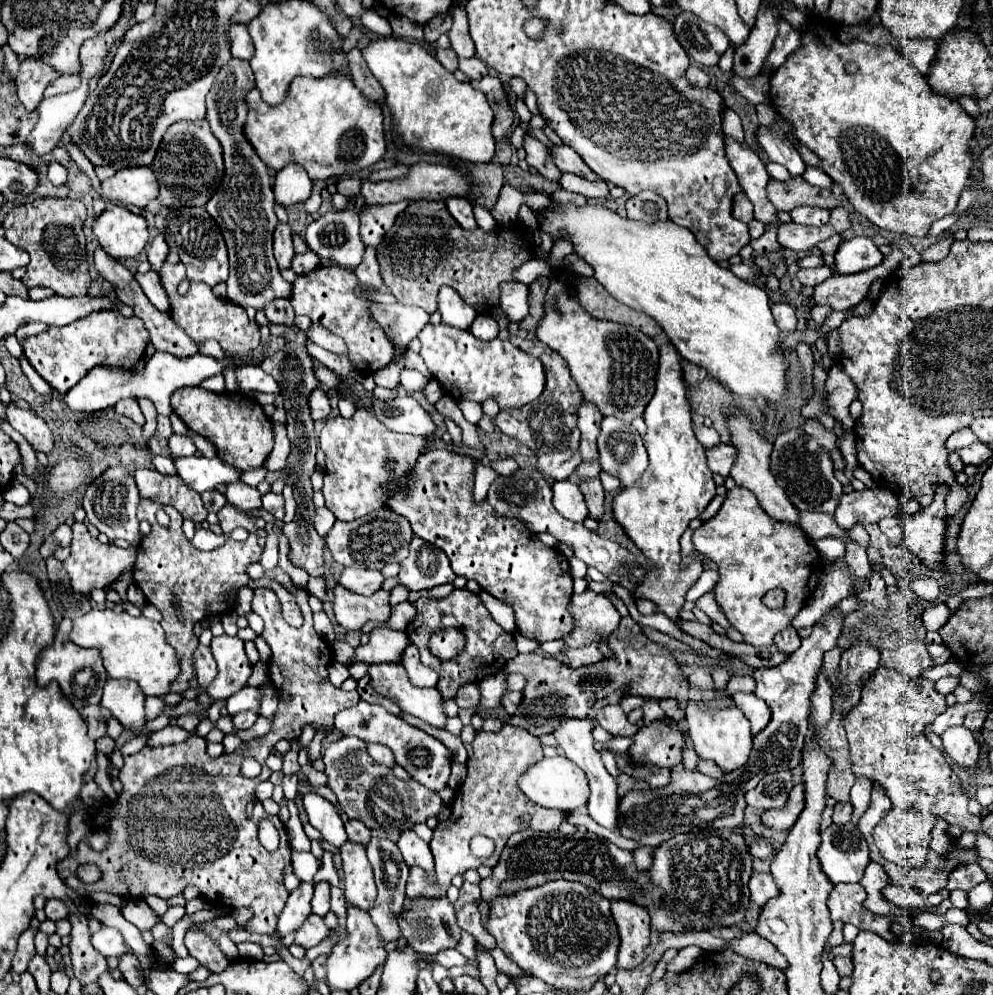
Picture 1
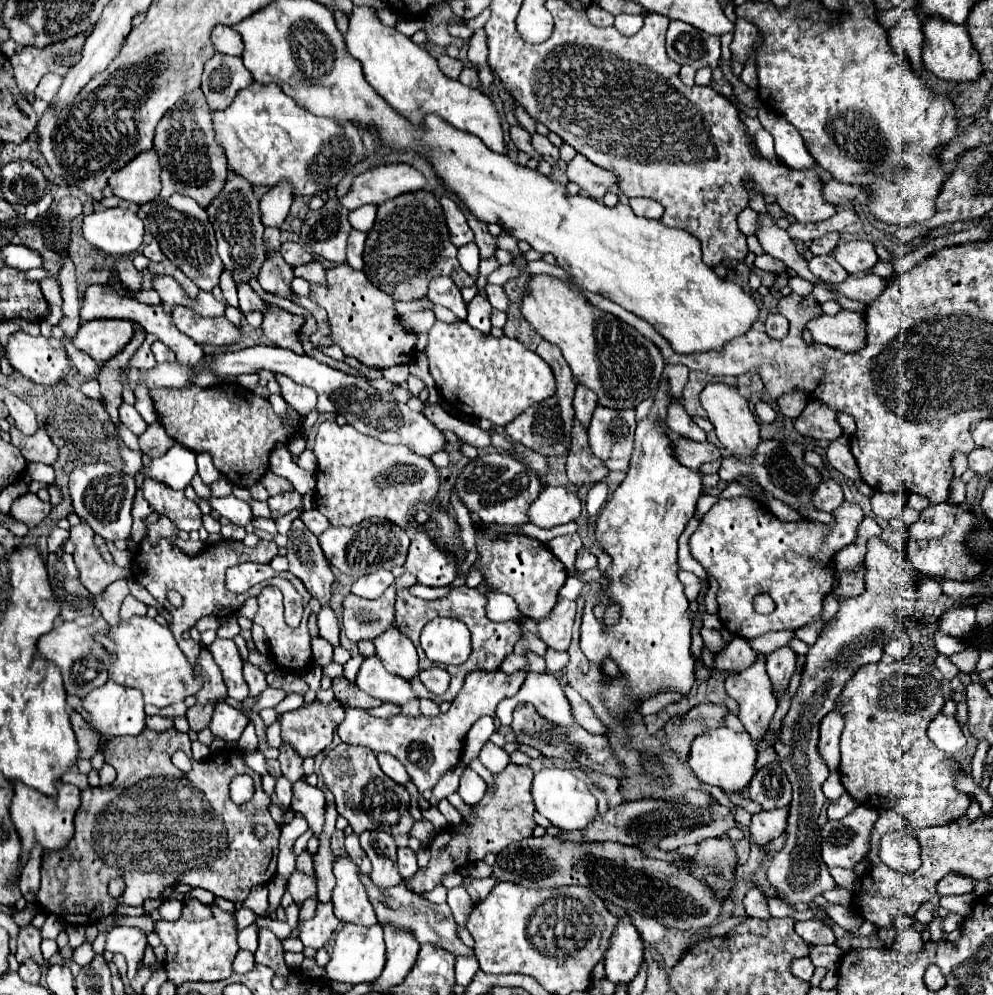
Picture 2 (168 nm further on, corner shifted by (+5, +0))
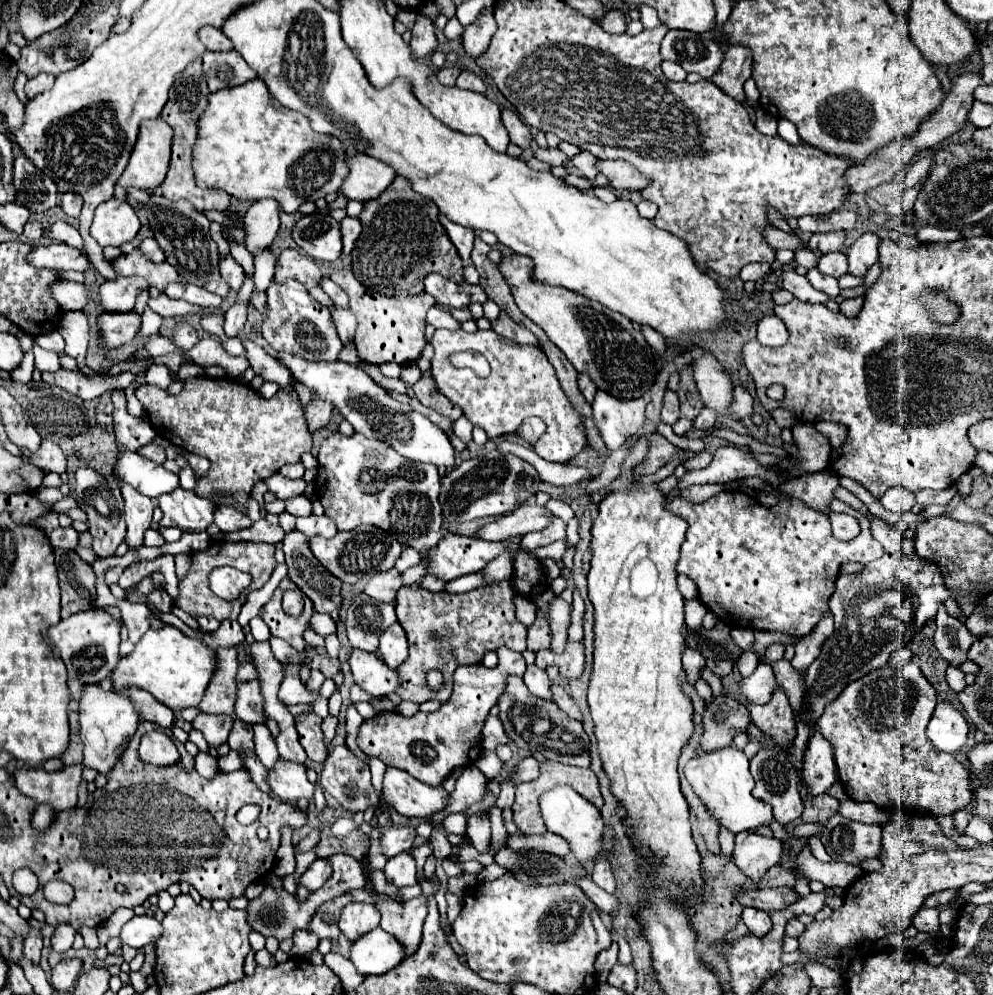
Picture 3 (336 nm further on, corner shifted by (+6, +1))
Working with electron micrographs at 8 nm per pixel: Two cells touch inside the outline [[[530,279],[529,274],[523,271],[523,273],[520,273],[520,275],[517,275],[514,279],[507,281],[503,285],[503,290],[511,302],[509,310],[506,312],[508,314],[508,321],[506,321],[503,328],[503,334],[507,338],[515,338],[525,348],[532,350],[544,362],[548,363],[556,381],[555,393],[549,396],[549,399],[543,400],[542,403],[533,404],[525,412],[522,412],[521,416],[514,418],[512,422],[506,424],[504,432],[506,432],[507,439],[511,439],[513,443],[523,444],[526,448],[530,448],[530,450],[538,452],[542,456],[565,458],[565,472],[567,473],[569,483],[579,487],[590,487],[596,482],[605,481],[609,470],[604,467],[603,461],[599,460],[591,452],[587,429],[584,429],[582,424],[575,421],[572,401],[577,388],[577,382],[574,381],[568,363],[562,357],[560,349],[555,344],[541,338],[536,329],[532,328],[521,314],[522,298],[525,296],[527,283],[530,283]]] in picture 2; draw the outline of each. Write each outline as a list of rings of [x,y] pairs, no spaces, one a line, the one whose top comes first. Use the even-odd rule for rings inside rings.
[[[526,271],[520,273],[514,277],[514,279],[507,281],[503,285],[503,290],[508,295],[509,301],[509,310],[508,321],[503,328],[503,334],[507,338],[515,338],[528,350],[532,350],[535,354],[538,354],[548,363],[548,366],[552,369],[554,373],[554,378],[556,381],[555,393],[552,396],[549,396],[549,399],[543,400],[542,403],[533,404],[530,408],[527,408],[525,412],[522,412],[521,416],[518,416],[512,420],[512,422],[506,424],[504,427],[504,432],[506,432],[507,439],[511,439],[513,443],[520,443],[530,448],[534,452],[542,454],[546,457],[554,458],[566,458],[568,451],[571,448],[572,440],[572,429],[574,426],[574,410],[572,406],[572,401],[574,399],[575,391],[577,388],[577,382],[574,381],[572,371],[562,357],[560,349],[555,344],[547,342],[544,338],[541,338],[540,335],[536,332],[535,328],[532,328],[528,321],[523,318],[521,314],[522,298],[525,296],[525,290],[527,289],[527,283],[530,283],[531,277]]]
[[[574,421],[571,448],[565,460],[567,478],[574,486],[590,487],[596,482],[605,481],[609,472],[603,461],[591,452],[587,429],[578,421]]]

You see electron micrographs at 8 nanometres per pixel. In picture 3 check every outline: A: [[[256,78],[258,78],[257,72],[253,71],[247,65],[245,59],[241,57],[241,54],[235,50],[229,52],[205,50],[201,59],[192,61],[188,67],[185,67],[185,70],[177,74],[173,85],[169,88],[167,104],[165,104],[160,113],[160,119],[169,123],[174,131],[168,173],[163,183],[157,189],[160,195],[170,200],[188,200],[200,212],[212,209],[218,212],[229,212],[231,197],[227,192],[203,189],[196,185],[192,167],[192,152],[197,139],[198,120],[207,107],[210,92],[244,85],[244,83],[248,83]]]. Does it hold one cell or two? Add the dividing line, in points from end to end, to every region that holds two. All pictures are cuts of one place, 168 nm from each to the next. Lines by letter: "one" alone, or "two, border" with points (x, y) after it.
A: two, border (201, 59), (201, 67), (209, 92)

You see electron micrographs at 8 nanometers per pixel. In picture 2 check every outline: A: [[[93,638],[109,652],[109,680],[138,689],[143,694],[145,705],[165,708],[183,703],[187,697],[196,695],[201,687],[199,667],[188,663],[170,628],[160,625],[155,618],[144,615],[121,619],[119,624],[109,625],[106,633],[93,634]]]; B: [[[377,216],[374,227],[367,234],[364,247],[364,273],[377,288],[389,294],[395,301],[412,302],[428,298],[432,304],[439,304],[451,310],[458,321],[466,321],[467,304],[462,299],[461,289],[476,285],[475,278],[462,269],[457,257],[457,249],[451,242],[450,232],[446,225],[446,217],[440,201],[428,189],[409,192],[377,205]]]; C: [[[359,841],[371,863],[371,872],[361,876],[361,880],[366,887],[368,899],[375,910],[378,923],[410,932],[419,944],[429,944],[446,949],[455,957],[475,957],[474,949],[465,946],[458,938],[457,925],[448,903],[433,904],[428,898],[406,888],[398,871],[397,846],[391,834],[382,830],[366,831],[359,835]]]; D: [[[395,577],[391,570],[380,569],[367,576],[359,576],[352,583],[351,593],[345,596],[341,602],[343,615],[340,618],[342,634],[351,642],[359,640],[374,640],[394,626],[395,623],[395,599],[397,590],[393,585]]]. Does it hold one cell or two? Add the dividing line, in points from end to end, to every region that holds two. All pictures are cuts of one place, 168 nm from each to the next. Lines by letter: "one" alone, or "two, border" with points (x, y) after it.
A: one
B: two, border (461, 288), (449, 277), (437, 276), (429, 282), (426, 296)
C: two, border (368, 875), (369, 879), (381, 888), (402, 883)
D: two, border (392, 585), (373, 599), (359, 597), (351, 593)

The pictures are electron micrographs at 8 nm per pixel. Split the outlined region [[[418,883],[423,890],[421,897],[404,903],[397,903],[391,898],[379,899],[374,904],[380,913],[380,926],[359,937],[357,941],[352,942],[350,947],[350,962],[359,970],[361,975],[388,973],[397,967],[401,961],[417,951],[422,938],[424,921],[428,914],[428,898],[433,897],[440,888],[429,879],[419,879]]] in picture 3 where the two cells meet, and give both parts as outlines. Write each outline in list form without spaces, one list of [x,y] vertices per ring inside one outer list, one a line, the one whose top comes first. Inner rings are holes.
[[[419,879],[423,893],[421,897],[404,903],[387,898],[379,899],[375,907],[380,913],[380,927],[399,939],[406,949],[406,958],[417,951],[422,938],[422,929],[428,914],[428,898],[439,890],[429,879]]]
[[[380,926],[352,942],[350,948],[350,962],[364,976],[388,973],[406,959],[405,946]]]

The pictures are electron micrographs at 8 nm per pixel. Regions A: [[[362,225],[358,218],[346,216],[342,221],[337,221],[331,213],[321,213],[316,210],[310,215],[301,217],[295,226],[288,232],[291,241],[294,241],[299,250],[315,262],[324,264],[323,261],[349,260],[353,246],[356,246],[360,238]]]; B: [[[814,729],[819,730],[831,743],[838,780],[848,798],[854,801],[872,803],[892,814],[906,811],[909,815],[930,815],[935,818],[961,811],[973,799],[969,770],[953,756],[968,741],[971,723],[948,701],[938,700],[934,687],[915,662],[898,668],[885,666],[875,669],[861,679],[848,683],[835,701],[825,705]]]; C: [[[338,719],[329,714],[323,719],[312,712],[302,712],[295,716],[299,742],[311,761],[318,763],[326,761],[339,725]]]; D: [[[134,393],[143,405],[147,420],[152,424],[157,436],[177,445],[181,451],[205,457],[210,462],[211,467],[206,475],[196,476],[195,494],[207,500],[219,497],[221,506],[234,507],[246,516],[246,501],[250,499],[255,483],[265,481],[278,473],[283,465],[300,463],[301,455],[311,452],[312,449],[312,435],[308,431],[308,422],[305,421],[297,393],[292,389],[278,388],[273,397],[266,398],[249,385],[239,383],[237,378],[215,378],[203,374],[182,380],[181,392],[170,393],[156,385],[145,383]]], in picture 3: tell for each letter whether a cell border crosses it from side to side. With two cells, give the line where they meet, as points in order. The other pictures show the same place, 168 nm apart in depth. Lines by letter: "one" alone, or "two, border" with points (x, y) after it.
A: two, border (339, 221), (341, 240), (341, 258)
B: two, border (938, 700), (926, 725), (925, 734), (929, 741), (938, 749), (952, 754)
C: two, border (324, 719), (320, 723), (320, 729), (323, 733), (322, 739), (328, 747)
D: one

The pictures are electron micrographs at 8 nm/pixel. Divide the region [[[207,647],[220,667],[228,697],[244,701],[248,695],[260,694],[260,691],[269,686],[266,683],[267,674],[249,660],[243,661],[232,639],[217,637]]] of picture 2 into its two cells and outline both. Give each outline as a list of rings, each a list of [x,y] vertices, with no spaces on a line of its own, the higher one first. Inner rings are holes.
[[[217,637],[207,647],[220,667],[227,696],[237,701],[244,701],[249,695],[249,687],[244,679],[243,659],[236,644],[232,639]]]
[[[249,660],[243,661],[243,675],[248,683],[249,695],[260,694],[260,691],[269,686],[266,682],[266,675],[258,666],[254,666]]]

